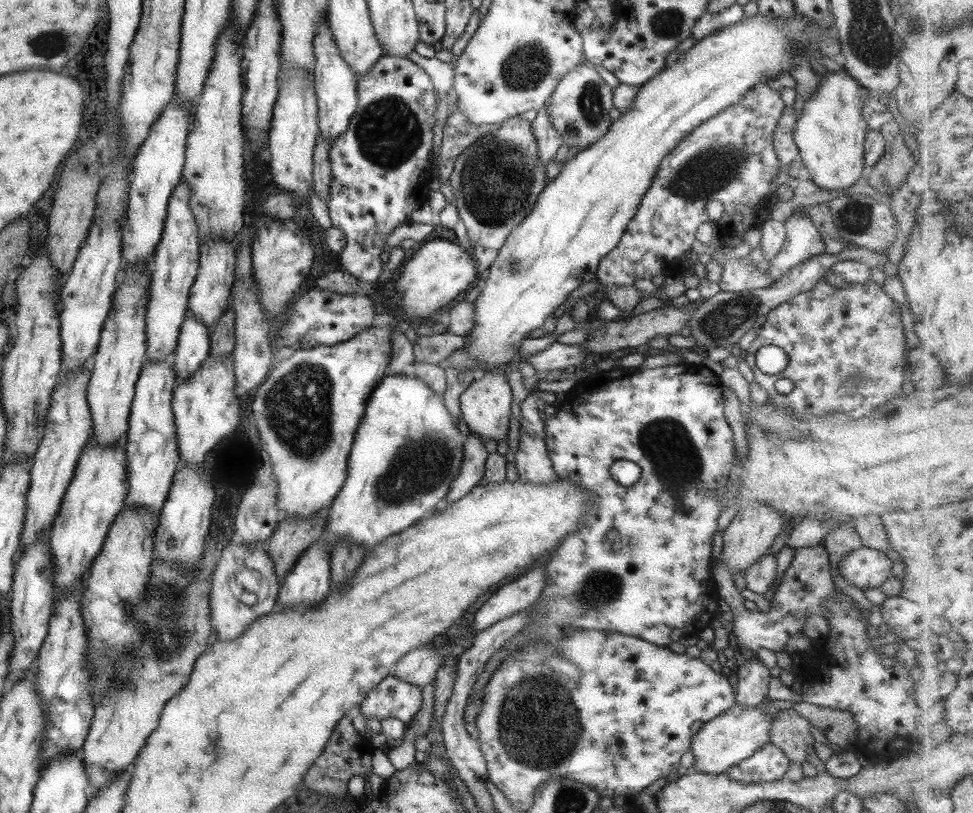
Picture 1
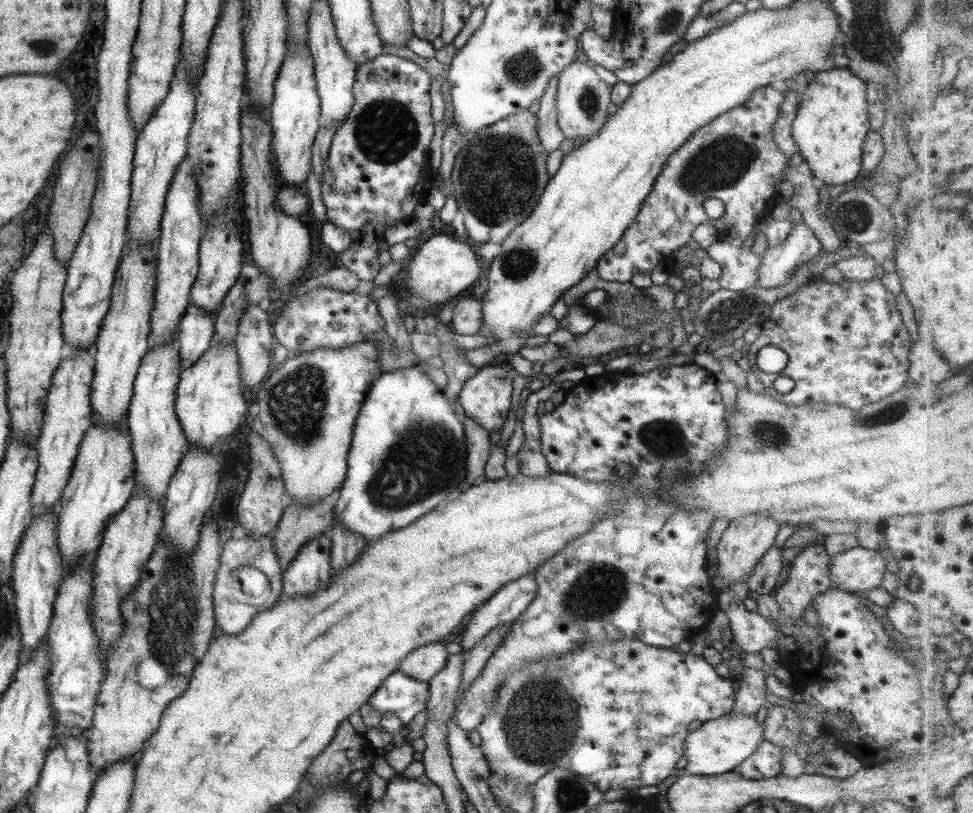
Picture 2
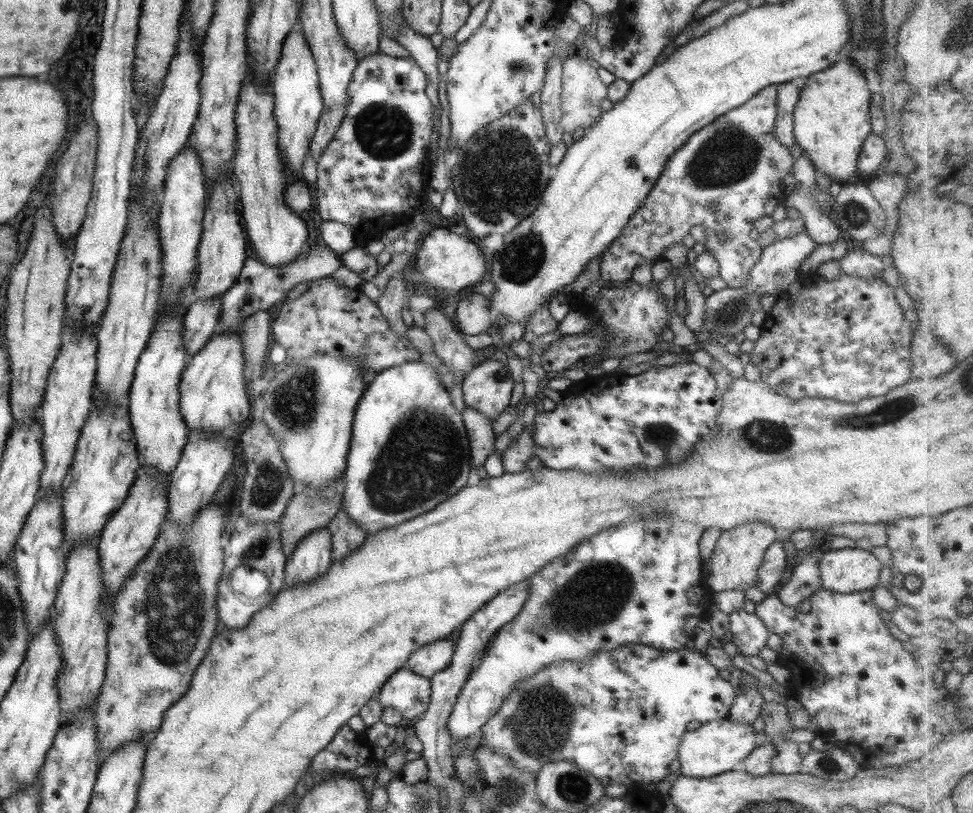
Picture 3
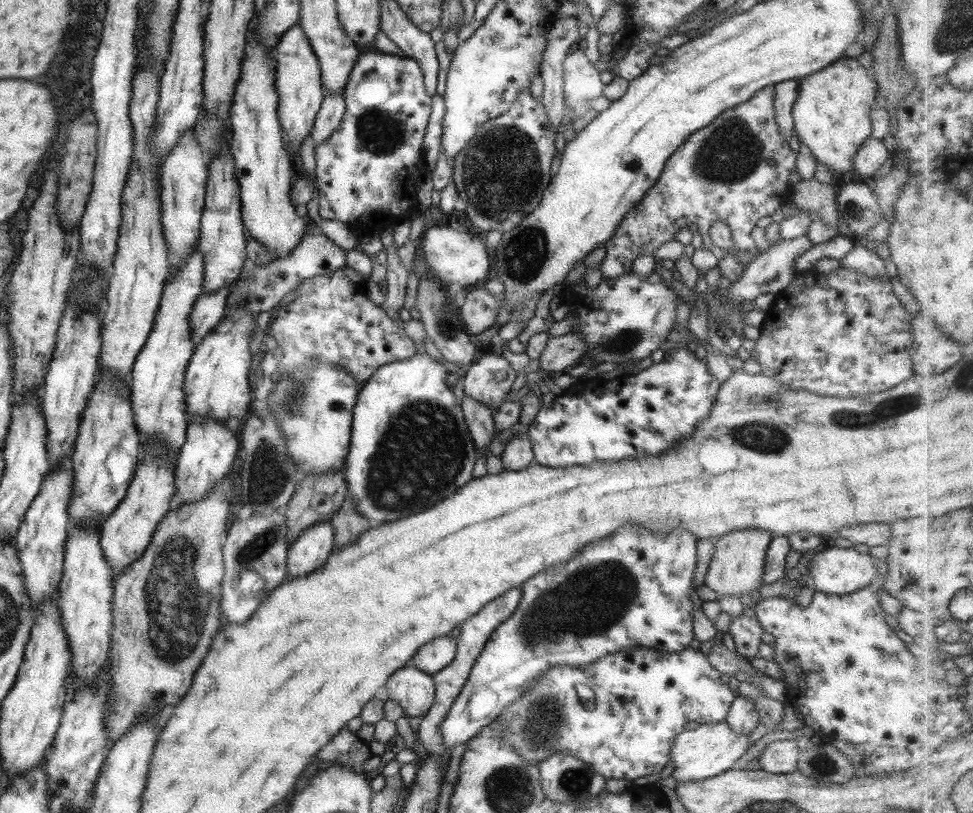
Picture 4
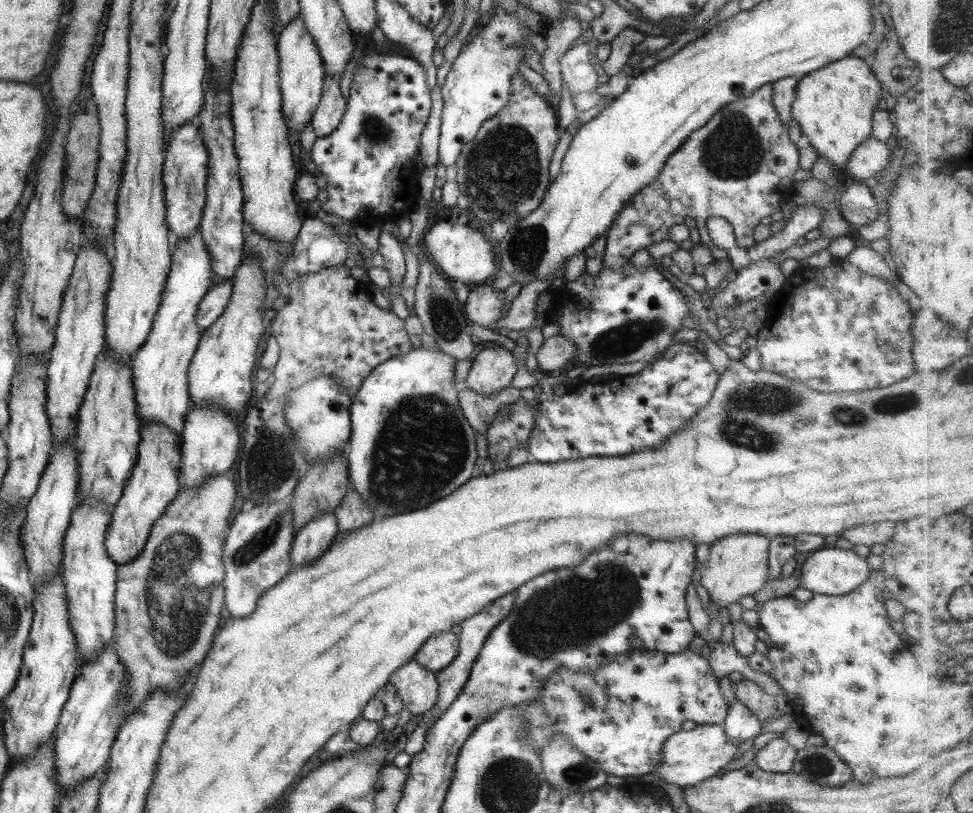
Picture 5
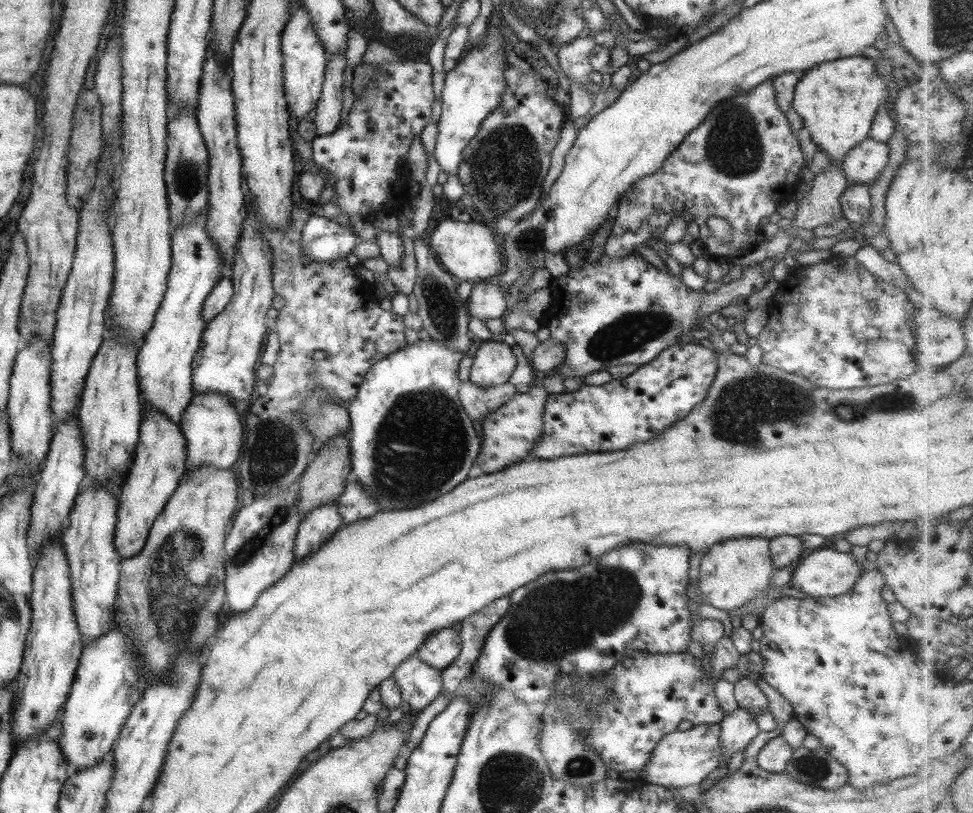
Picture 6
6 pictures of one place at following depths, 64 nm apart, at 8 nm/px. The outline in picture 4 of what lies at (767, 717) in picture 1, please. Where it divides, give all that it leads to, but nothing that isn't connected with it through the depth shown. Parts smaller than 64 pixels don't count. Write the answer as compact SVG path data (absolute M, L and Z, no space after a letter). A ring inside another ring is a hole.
M724 720L698 724L692 730L683 730L677 736L673 736L671 746L669 746L669 759L675 766L670 775L676 783L679 783L703 780L729 771L737 758L745 754L747 746L749 746L747 737L745 733L733 733Z

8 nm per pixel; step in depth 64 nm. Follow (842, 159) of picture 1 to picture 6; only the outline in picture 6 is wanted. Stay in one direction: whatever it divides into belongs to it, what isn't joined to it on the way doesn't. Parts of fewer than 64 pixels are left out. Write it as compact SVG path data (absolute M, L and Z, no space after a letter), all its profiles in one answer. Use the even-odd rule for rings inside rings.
M859 54L821 62L798 75L790 106L808 130L816 148L840 163L853 146L869 137L877 108L891 102L891 87L878 76L872 60Z

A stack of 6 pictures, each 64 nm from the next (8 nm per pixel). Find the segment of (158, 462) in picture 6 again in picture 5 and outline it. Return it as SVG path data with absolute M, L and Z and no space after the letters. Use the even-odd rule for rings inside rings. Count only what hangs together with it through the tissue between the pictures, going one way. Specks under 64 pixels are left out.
M149 422L139 430L137 460L121 490L121 496L111 511L111 521L105 531L105 552L115 565L132 562L145 546L153 522L163 514L169 502L180 490L177 477L181 465L181 438L167 426Z

